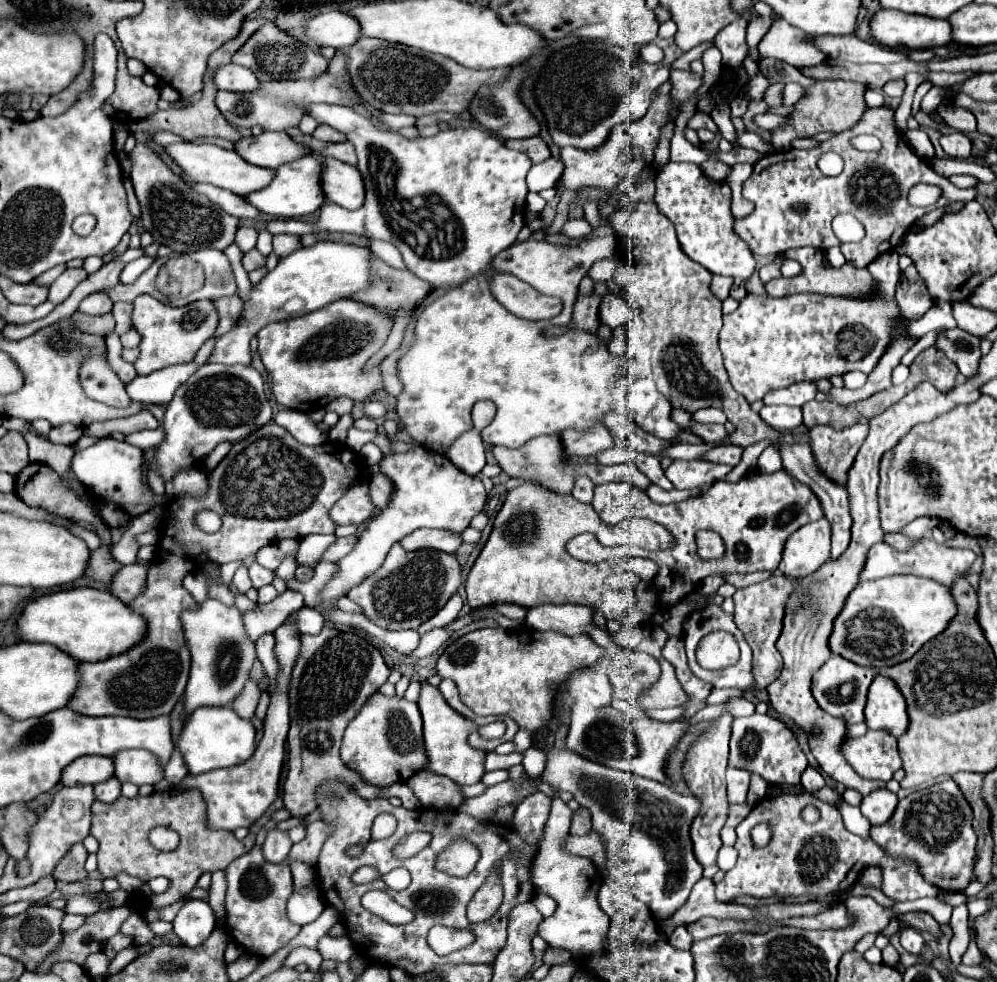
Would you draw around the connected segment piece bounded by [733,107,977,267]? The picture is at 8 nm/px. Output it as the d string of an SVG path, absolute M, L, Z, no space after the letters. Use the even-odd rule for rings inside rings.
M879 107L879 109L867 109L867 115L861 119L861 123L855 129L849 129L847 133L841 133L829 141L823 141L819 149L791 149L787 153L771 153L757 161L753 165L751 177L743 183L743 197L755 205L753 213L741 219L733 221L733 231L751 247L753 255L763 257L775 257L783 255L789 249L797 247L819 247L827 251L833 245L839 245L845 259L853 261L857 267L867 267L871 261L875 261L883 251L893 249L907 229L913 225L915 219L923 217L927 213L925 209L911 207L907 203L907 191L917 183L929 183L943 189L941 203L967 203L977 197L977 187L959 189L955 187L947 177L937 175L931 165L923 159L919 159L903 141L899 131L895 131L893 125L893 109L891 107ZM857 135L875 135L881 139L879 151L857 151L851 145L851 139ZM833 151L843 157L845 169L837 177L825 177L817 163L821 153ZM805 203L807 213L795 215L793 205ZM839 213L851 213L855 215L863 227L865 237L859 243L839 243L831 229L831 221Z

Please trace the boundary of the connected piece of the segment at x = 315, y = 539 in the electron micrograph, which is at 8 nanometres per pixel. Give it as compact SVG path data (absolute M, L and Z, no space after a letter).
M307 535L299 541L299 551L297 551L297 563L313 567L315 563L321 561L323 553L337 541L335 535Z

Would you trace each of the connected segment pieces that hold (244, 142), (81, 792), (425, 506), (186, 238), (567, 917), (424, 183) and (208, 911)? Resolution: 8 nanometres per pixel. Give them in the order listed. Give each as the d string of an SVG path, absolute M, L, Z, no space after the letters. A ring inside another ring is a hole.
M267 131L259 137L243 137L235 143L235 151L253 165L277 169L279 165L297 161L311 153L309 147L293 141L283 131Z
M91 785L63 787L53 797L53 803L47 805L47 809L39 815L39 821L31 827L31 833L29 833L27 859L29 859L31 871L29 871L27 877L21 877L21 879L25 879L25 885L35 883L43 875L51 875L53 869L55 869L55 865L59 863L59 859L67 853L67 849L73 843L79 843L79 841L83 841L89 835L89 827L91 827L91 803L93 801L95 801L95 795L93 795L93 787Z
M415 445L415 449L409 453L395 453L383 457L381 471L395 483L395 495L391 503L367 523L367 529L359 535L355 551L351 551L351 555L343 557L337 563L339 573L323 589L323 601L331 601L347 593L347 589L359 585L367 575L377 571L391 545L395 541L401 541L403 535L409 535L411 531L421 527L465 531L471 519L483 511L487 501L485 487L477 477L465 475L447 457L425 451L423 445Z
M137 143L129 159L131 159L129 177L133 181L135 195L141 205L141 221L157 243L167 245L177 253L193 253L207 247L223 251L227 245L233 243L235 233L239 229L237 217L225 213L205 195L195 193L191 185L187 185L179 175L175 175L163 163L163 159L155 151L151 151L145 143Z
M553 799L539 845L539 855L535 859L533 881L537 893L545 893L557 901L557 909L551 917L539 923L539 937L543 937L549 947L571 951L575 957L587 957L603 949L607 939L607 919L597 903L601 877L597 875L595 865L585 857L565 851L565 835L569 833L571 817L573 811L561 799Z
M311 105L305 109L307 115L315 117L319 123L331 125L333 129L347 135L347 141L351 141L357 149L359 165L357 169L363 175L365 187L367 187L367 199L365 205L359 211L347 211L339 205L325 203L321 207L319 219L315 223L299 221L299 219L273 219L267 223L267 231L277 233L291 233L291 235L305 235L305 233L317 233L317 231L339 231L339 233L355 233L363 235L367 239L381 239L393 243L403 259L409 271L413 271L423 281L431 283L431 287L437 289L451 289L457 287L471 277L479 273L491 271L491 259L515 243L517 233L525 225L523 221L523 207L527 197L527 183L525 175L531 169L529 157L521 151L507 149L495 135L473 129L473 127L453 127L439 131L433 137L417 137L407 139L399 133L393 133L389 129L379 129L373 119L357 113L351 107L345 105ZM405 203L413 203L413 211L405 209Z
M189 899L179 909L173 931L187 947L197 947L211 935L215 921L215 913L205 899Z

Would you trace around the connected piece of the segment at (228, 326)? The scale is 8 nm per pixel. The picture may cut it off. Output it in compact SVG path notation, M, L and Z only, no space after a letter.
M233 295L231 299L217 299L213 301L217 311L219 311L219 329L215 331L215 339L219 339L221 335L229 333L241 319L241 311L243 311L243 301L239 299L239 295Z

